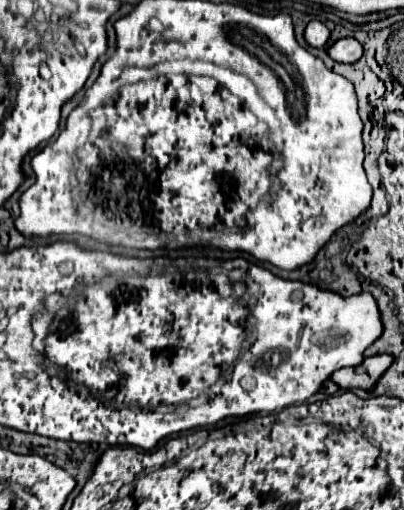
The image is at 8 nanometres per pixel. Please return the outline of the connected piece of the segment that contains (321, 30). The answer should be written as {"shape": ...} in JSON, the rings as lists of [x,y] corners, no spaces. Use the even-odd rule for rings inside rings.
{"shape":[[[313,20],[307,24],[307,30],[305,30],[305,40],[309,46],[315,46],[315,48],[323,48],[327,42],[329,42],[329,28],[319,22],[319,20]]]}

